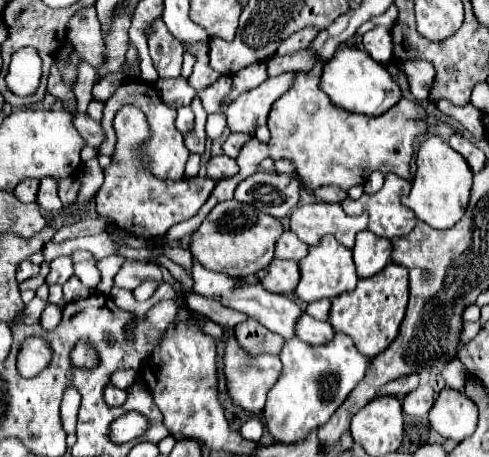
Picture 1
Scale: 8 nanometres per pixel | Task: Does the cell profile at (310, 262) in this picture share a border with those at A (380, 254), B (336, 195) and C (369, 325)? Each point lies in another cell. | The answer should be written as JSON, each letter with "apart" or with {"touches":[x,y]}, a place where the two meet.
{"A":{"touches":[354,264]},"B":"apart","C":{"touches":[346,292]}}

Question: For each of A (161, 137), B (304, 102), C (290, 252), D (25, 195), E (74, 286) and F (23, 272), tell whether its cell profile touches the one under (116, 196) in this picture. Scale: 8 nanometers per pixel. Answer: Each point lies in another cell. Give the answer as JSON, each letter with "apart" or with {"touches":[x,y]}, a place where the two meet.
{"A":{"touches":[143,142]},"B":{"touches":[196,213]},"C":"apart","D":"apart","E":"apart","F":"apart"}

